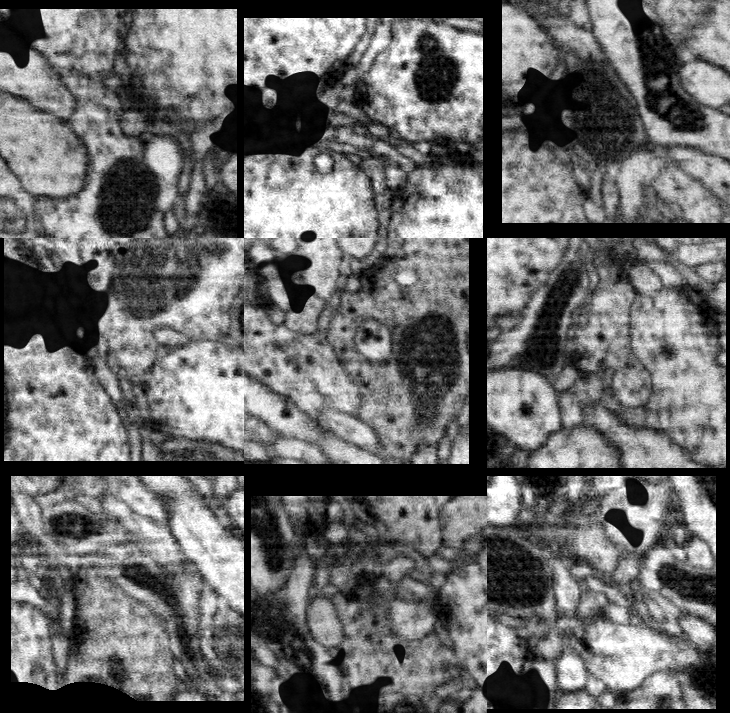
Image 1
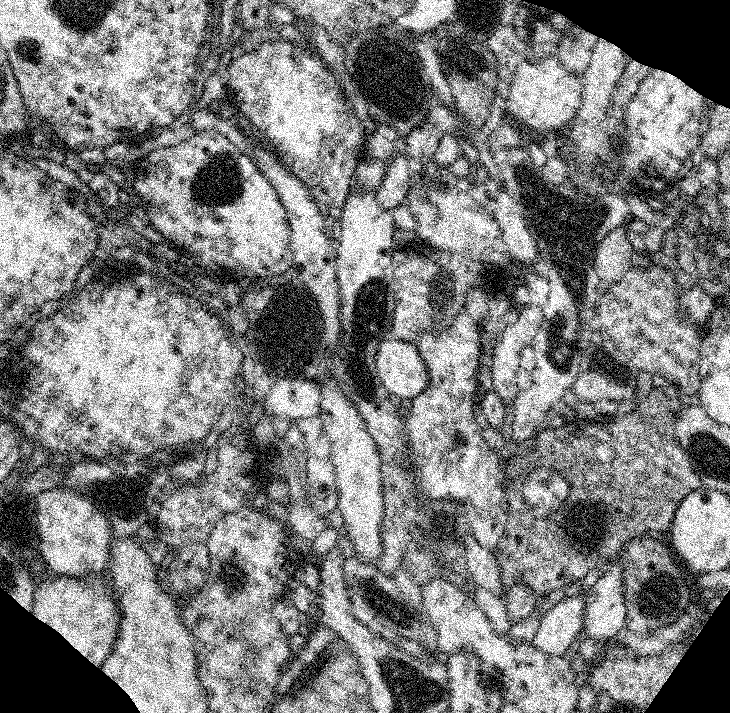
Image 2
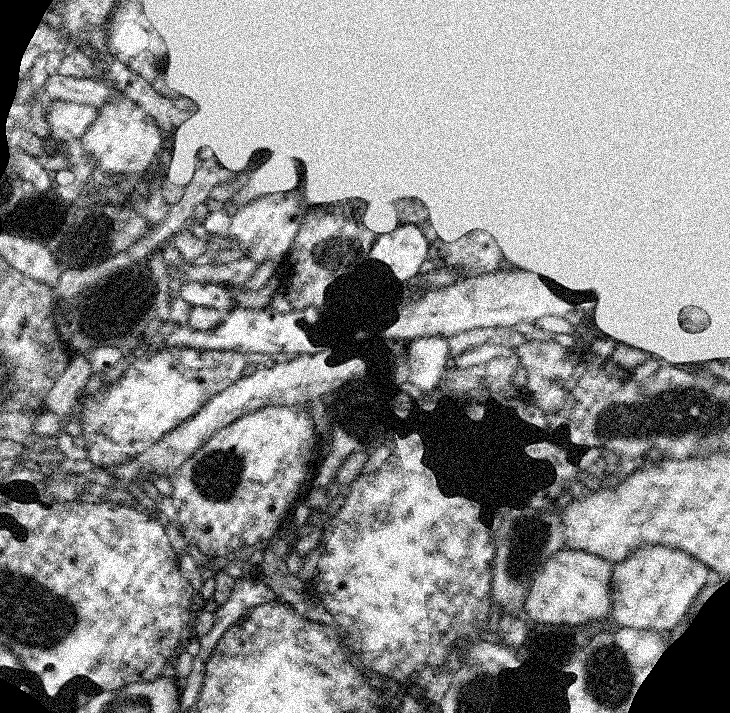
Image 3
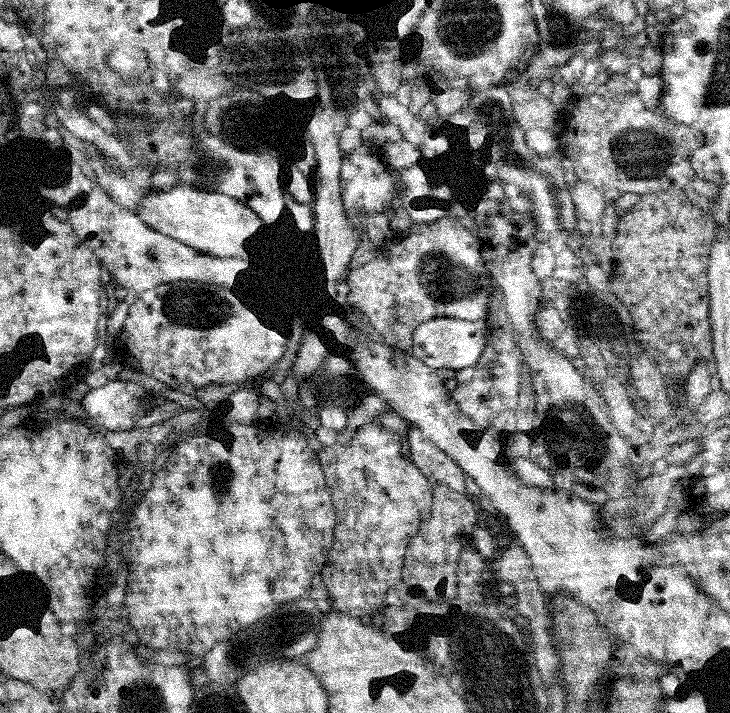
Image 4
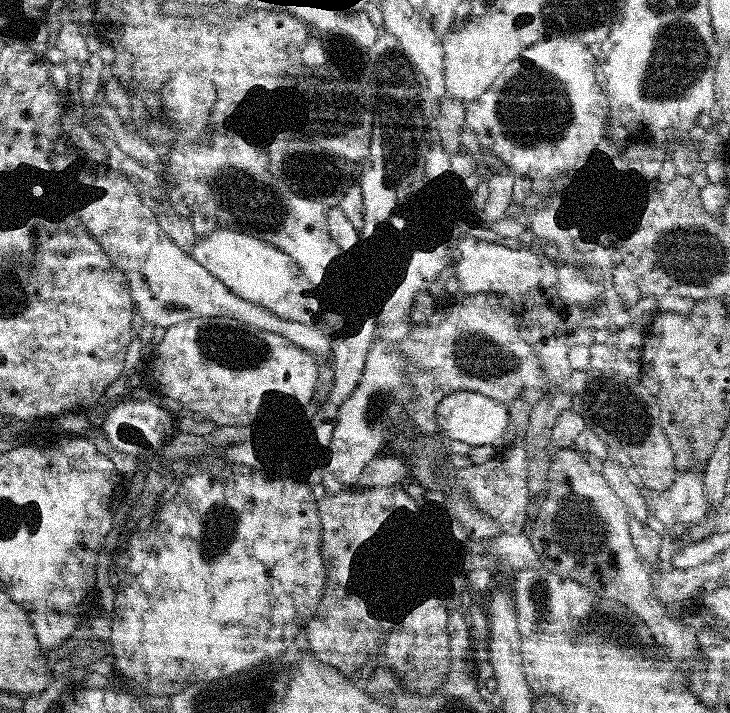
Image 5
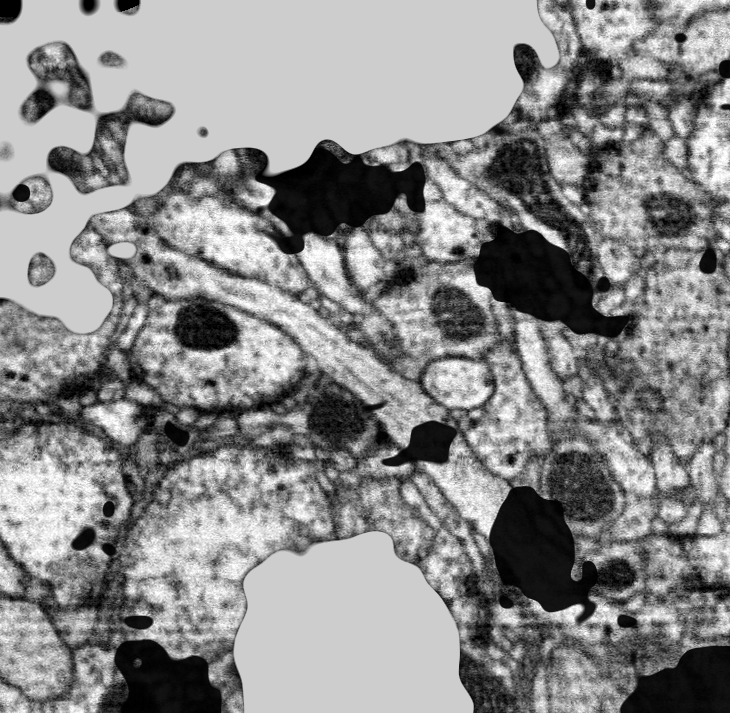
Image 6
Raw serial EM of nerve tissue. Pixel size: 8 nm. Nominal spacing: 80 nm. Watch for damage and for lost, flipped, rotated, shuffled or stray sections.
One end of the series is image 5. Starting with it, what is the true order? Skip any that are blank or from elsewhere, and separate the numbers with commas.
5, 4, 6, 3, 2, 1

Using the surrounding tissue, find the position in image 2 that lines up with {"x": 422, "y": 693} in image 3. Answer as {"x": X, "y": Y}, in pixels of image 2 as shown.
{"x": 0, "y": 385}

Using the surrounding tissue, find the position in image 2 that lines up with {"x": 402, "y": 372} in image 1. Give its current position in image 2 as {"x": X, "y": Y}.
{"x": 548, "y": 527}

